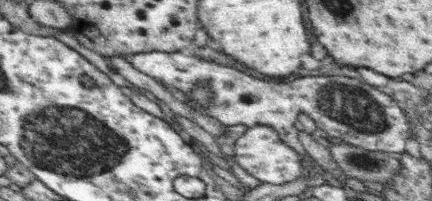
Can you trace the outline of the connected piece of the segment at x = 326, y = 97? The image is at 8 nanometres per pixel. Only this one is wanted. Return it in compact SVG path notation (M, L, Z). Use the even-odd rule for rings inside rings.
M142 52L130 55L128 61L131 61L134 68L153 77L160 84L176 88L186 95L194 93L197 85L204 82L211 89L213 99L211 105L201 111L225 126L267 125L300 154L302 167L311 163L298 140L299 131L294 127L299 113L309 115L317 127L328 135L370 151L402 154L406 152L406 141L411 136L414 137L408 127L408 119L400 109L400 103L396 105L394 99L359 79L300 77L289 83L276 82L275 79L264 81L218 62L207 61L198 56L186 56L181 52Z

